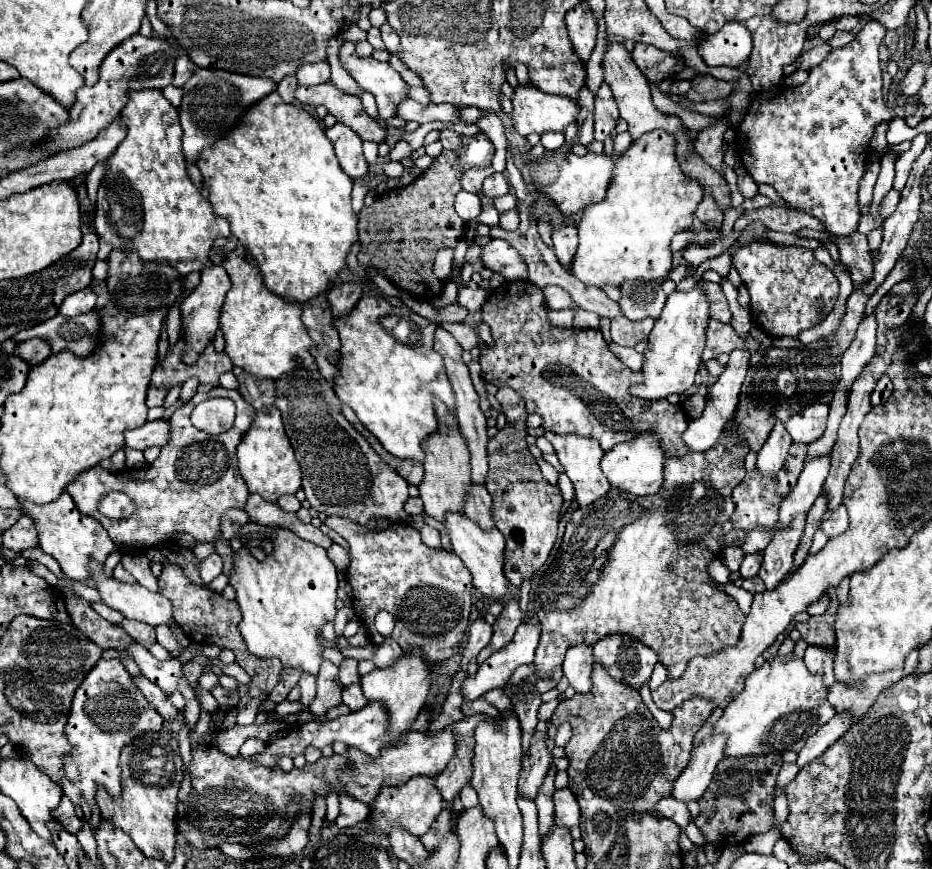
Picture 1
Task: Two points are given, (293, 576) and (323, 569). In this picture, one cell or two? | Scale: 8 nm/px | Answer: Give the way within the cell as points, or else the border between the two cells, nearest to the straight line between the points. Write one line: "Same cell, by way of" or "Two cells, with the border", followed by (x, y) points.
Same cell, by way of (308, 575)

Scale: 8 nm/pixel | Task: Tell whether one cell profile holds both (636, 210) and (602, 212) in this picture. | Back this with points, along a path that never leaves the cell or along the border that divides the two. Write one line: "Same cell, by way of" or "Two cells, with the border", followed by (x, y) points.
Same cell, by way of (619, 207)

